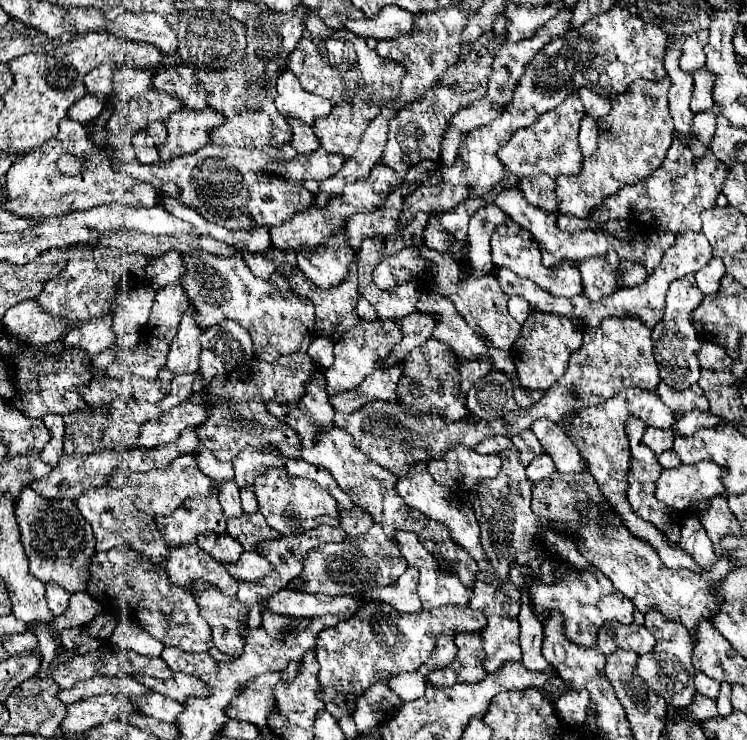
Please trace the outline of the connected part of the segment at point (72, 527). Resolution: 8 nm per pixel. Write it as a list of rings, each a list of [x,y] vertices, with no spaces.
[[[23,488],[17,500],[17,524],[29,556],[29,568],[41,582],[57,582],[67,592],[87,590],[87,562],[95,554],[95,536],[73,500],[49,500],[31,488]]]

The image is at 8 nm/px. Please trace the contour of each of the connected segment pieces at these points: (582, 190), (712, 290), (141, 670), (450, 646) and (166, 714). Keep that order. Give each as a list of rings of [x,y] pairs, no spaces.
[[[669,78],[659,82],[637,80],[625,94],[611,98],[611,112],[597,122],[597,152],[583,160],[579,174],[555,178],[559,214],[587,218],[589,212],[593,212],[593,204],[601,204],[601,200],[613,196],[619,188],[637,184],[653,174],[653,170],[665,158],[667,148],[673,140],[673,120],[667,102],[669,86]]]
[[[711,258],[711,262],[705,268],[701,268],[701,272],[695,274],[697,286],[705,296],[713,296],[719,290],[719,280],[723,274],[725,274],[725,266],[721,264],[721,260]]]
[[[135,657],[135,671],[130,672],[131,675],[143,674],[155,678],[169,679],[173,676],[172,670],[165,664],[160,657]]]
[[[433,636],[433,640],[437,642],[437,648],[433,650],[433,656],[425,664],[421,664],[419,672],[423,676],[427,676],[431,670],[437,670],[437,668],[451,664],[451,660],[457,654],[457,646],[453,642],[453,636]]]
[[[149,692],[149,696],[139,696],[137,700],[131,700],[133,704],[137,704],[137,708],[141,708],[141,712],[145,716],[153,716],[161,722],[169,722],[173,724],[177,720],[177,716],[183,712],[181,702],[171,700],[163,694],[157,692]]]

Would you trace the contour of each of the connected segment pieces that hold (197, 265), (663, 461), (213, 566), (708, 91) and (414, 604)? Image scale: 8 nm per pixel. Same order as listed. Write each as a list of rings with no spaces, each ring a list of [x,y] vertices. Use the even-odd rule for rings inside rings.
[[[193,250],[191,254],[185,254],[183,258],[185,258],[185,280],[181,280],[181,286],[189,302],[193,304],[193,320],[197,320],[197,326],[201,330],[207,330],[223,320],[235,320],[251,334],[253,352],[259,360],[265,360],[265,362],[273,362],[283,354],[307,352],[311,340],[317,338],[313,304],[309,300],[301,300],[299,296],[295,296],[289,280],[283,274],[273,272],[271,280],[261,280],[253,276],[253,272],[249,270],[243,258],[213,258],[203,250]]]
[[[673,450],[663,452],[661,456],[657,456],[657,462],[661,464],[661,468],[673,468],[673,466],[679,466],[679,464],[681,464],[681,462],[679,462],[679,456],[677,456]]]
[[[187,544],[185,548],[175,548],[169,552],[165,570],[171,584],[183,586],[193,592],[193,580],[201,578],[221,592],[237,592],[237,580],[225,570],[223,564],[217,564],[207,552],[201,552],[197,544]]]
[[[701,68],[701,72],[693,72],[695,78],[695,88],[693,88],[693,98],[691,98],[691,110],[693,112],[703,112],[713,108],[713,72],[707,68]]]
[[[409,566],[397,582],[383,588],[383,600],[399,612],[409,614],[421,612],[421,602],[417,596],[417,580],[419,580],[417,568]]]

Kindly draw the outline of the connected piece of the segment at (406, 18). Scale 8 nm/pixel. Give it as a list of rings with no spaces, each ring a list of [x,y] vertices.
[[[385,6],[381,12],[373,18],[363,20],[347,20],[343,24],[345,30],[361,36],[361,38],[397,38],[401,34],[407,34],[413,30],[415,14],[401,10],[399,6]]]

